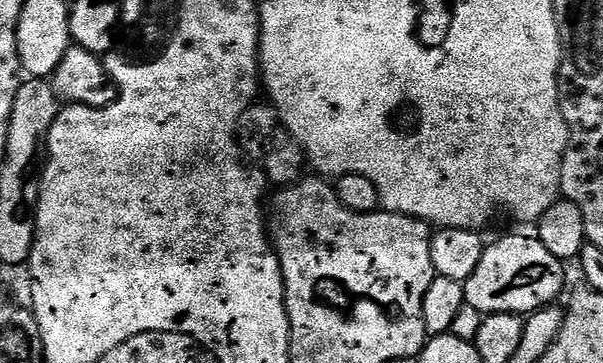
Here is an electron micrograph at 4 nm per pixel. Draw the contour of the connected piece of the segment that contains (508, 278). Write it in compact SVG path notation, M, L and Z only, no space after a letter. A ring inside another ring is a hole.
M511 234L508 238L499 238L495 243L488 245L483 251L480 263L476 270L463 283L463 291L467 297L467 306L470 309L480 310L480 315L488 314L517 314L526 316L542 306L558 303L559 293L567 282L567 274L563 271L564 259L553 256L545 244L539 242L538 237L526 238L523 234Z

